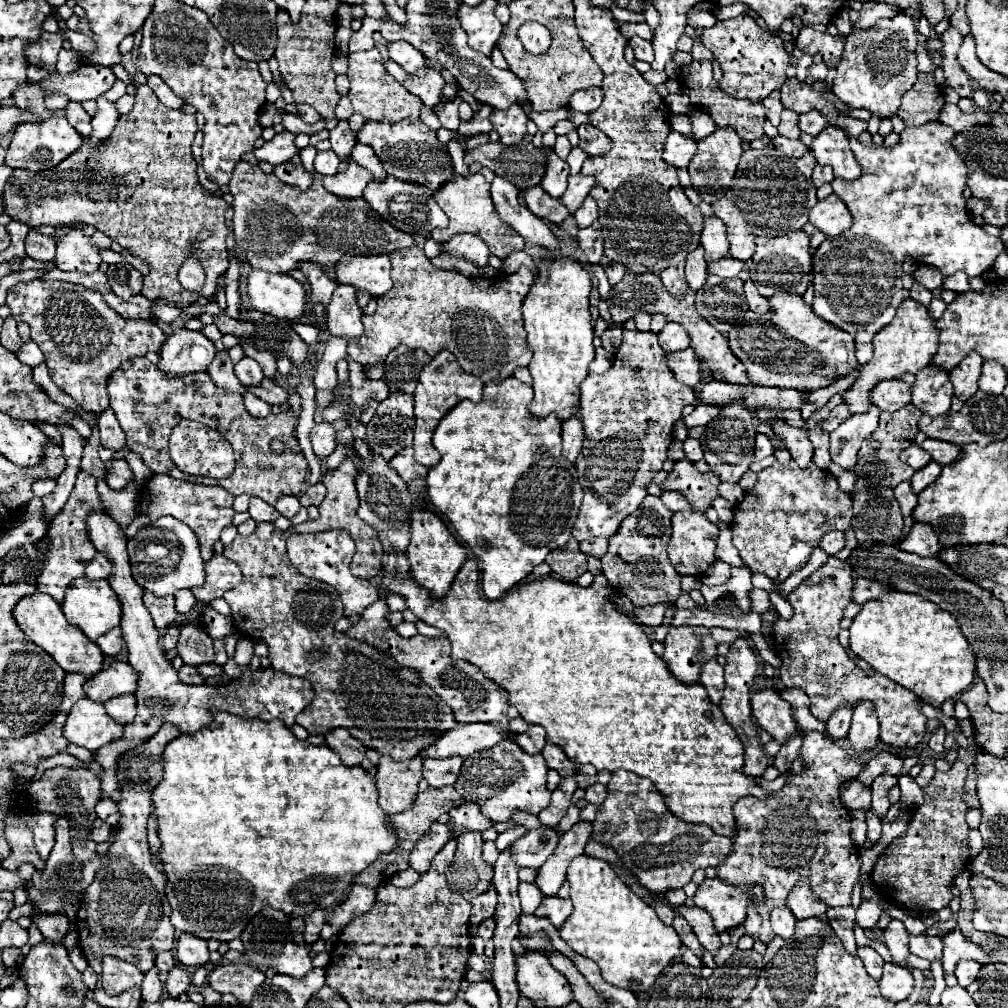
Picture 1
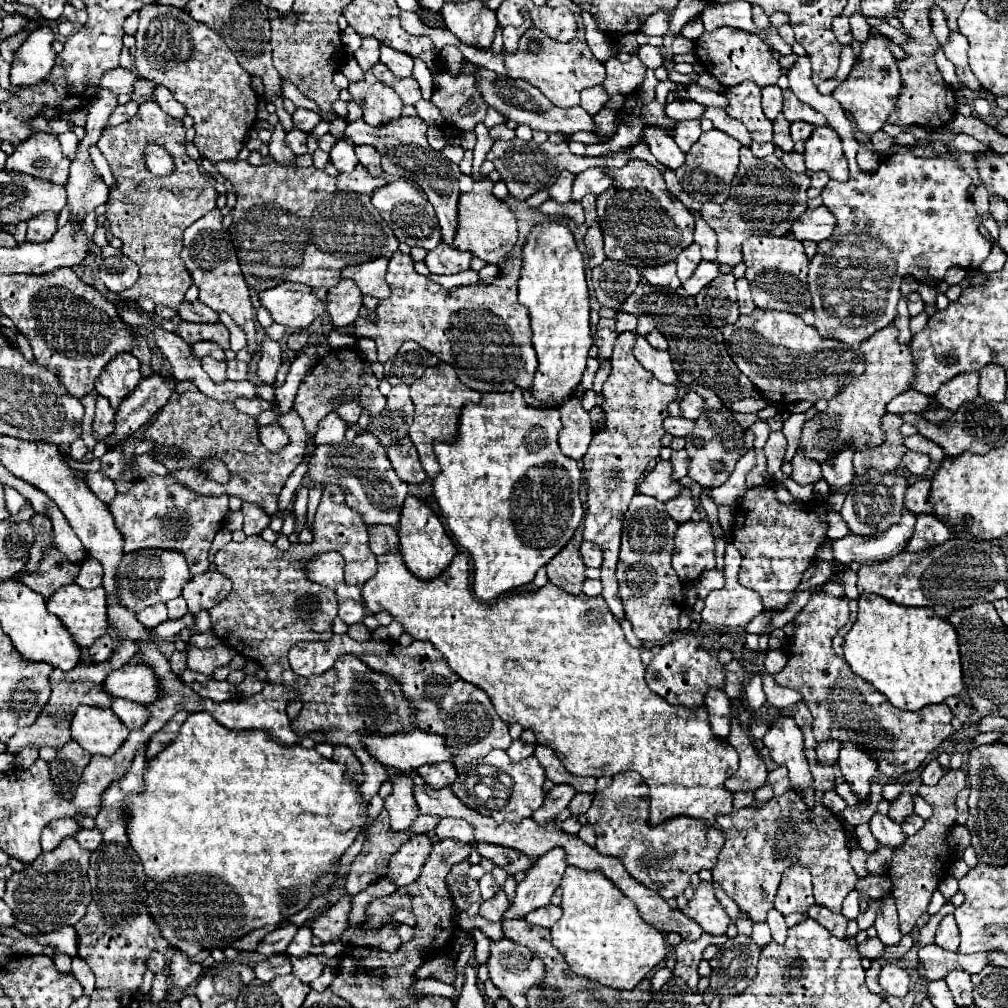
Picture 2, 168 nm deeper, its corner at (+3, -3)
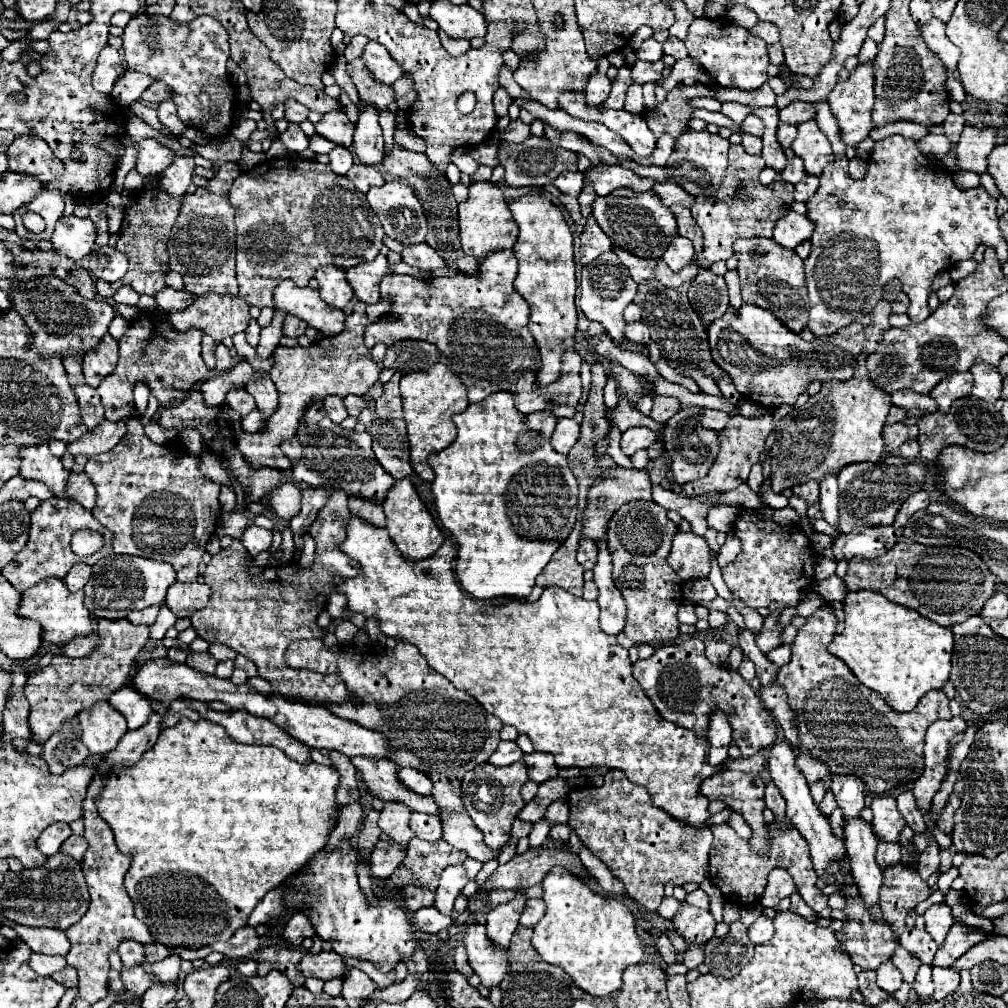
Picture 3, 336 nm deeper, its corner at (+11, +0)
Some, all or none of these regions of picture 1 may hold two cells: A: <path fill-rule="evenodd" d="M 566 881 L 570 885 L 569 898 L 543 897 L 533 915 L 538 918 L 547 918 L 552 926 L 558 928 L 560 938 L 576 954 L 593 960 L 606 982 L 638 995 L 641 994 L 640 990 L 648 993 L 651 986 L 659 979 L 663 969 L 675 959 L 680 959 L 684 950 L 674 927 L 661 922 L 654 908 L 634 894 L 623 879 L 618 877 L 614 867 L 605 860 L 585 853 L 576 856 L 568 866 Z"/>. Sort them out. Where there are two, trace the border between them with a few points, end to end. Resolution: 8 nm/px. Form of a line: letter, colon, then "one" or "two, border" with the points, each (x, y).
A: two, border (569, 896), (572, 908), (559, 929)

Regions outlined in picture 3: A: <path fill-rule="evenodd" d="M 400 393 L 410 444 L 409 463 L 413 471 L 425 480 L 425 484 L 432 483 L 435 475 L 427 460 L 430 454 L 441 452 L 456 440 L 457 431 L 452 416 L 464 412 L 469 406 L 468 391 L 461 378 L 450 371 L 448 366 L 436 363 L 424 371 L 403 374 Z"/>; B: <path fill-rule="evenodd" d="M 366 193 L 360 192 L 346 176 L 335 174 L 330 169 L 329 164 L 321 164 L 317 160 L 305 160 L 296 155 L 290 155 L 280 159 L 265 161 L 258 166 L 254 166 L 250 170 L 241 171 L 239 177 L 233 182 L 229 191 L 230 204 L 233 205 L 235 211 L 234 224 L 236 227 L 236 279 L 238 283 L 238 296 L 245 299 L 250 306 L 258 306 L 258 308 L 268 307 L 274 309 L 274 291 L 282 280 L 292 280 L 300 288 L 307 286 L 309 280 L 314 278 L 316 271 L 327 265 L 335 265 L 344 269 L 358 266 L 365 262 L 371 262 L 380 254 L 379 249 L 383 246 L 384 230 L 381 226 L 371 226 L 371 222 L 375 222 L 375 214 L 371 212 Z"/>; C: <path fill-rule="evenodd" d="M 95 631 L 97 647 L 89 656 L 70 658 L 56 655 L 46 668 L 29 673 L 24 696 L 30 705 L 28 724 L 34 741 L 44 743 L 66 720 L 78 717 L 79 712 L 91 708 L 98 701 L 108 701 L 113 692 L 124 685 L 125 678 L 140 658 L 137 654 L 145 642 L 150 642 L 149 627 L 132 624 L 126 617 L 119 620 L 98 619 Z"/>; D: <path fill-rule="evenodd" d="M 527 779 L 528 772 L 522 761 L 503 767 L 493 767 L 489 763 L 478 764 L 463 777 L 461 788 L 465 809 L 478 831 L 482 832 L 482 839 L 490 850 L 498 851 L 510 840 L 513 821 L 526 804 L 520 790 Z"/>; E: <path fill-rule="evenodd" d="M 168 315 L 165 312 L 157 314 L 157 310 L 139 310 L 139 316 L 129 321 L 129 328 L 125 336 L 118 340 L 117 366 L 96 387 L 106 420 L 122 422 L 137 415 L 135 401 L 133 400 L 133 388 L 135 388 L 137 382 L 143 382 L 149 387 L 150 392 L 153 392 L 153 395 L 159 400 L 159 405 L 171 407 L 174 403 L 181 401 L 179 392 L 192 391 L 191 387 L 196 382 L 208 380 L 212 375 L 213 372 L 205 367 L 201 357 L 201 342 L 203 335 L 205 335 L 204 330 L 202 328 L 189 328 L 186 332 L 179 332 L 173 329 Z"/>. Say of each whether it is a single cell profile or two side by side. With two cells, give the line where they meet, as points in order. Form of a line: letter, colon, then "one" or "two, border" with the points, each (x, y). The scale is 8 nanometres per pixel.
A: one
B: one
C: one
D: one
E: one

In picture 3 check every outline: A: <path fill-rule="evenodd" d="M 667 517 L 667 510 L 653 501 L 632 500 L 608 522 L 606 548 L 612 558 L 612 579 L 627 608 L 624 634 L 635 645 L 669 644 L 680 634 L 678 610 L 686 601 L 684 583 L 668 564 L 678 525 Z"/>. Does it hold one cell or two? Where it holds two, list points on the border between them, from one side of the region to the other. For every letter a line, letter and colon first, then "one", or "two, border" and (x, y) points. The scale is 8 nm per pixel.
A: one

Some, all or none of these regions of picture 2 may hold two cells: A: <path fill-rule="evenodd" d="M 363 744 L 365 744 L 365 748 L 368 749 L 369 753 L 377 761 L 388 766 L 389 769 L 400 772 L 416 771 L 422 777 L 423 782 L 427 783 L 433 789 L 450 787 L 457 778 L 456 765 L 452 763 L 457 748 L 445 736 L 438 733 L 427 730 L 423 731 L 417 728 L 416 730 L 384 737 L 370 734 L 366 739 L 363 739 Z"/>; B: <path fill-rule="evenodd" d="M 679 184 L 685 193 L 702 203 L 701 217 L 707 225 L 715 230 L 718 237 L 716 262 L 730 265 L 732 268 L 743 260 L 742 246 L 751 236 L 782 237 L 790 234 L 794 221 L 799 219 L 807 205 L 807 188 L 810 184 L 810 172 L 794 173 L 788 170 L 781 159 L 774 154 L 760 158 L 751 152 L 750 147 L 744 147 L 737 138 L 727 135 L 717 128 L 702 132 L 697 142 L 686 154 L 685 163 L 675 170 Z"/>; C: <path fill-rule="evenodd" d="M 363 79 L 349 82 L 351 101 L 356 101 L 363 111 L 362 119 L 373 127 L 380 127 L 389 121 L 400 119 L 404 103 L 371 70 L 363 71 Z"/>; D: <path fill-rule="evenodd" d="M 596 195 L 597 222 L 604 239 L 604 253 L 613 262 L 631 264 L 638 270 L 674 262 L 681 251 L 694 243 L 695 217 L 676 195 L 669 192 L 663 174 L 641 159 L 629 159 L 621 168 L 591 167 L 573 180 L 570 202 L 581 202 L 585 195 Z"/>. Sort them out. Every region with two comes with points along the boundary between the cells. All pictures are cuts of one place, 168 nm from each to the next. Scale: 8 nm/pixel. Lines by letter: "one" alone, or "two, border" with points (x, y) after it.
A: two, border (451, 762), (432, 762), (421, 765), (415, 770)
B: two, border (742, 146), (728, 197), (721, 203), (707, 201), (702, 204)
C: one
D: two, border (603, 170), (612, 182), (596, 196)

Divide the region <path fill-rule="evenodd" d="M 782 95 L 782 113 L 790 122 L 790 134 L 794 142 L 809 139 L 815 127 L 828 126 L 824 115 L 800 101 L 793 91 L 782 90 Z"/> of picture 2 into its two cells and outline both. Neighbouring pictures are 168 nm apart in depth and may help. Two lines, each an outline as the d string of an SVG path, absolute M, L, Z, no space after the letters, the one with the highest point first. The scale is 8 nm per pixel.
M782 90L783 95L783 104L782 104L782 113L785 115L785 118L788 119L790 123L795 121L806 121L814 127L819 126L828 126L827 119L824 115L819 113L819 111L800 101L793 91Z
M795 121L794 123L790 123L791 139L793 139L794 142L806 141L813 133L813 130L815 130L814 125L810 125L810 123L806 121Z

